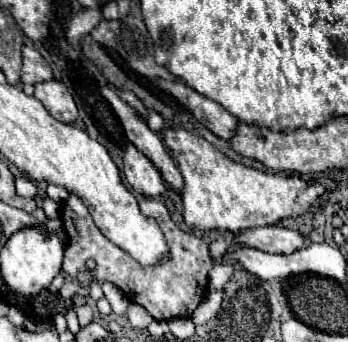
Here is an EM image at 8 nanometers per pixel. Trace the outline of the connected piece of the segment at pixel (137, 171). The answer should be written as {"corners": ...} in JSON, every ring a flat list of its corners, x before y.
{"corners":[[126,145,123,153,123,163,125,163,125,177,129,185,147,197,159,197,165,193,161,173,157,167,147,159,135,145]]}

